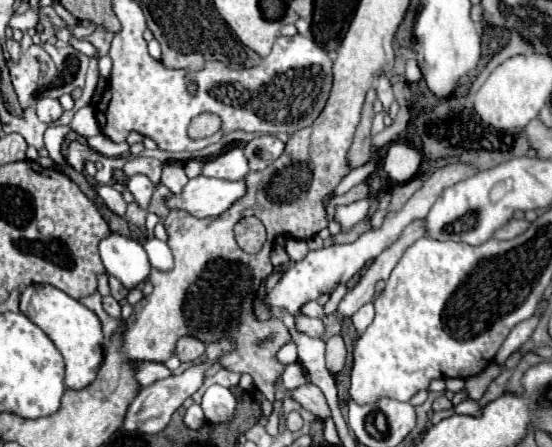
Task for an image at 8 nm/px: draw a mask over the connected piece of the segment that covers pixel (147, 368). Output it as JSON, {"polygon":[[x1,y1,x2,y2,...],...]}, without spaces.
{"polygon":[[130,362,130,366,134,368,134,378,142,388,172,374,164,362]]}

